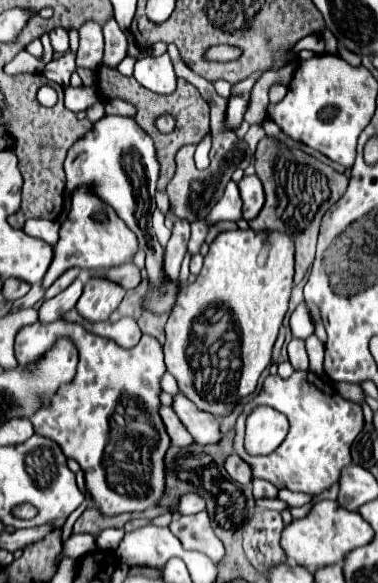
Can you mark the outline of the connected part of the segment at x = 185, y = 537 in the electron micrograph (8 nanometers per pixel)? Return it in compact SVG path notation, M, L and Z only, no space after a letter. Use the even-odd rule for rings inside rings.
M205 511L189 515L189 517L175 517L169 529L183 543L185 549L201 551L213 563L219 563L223 559L223 543L213 533L209 515Z

